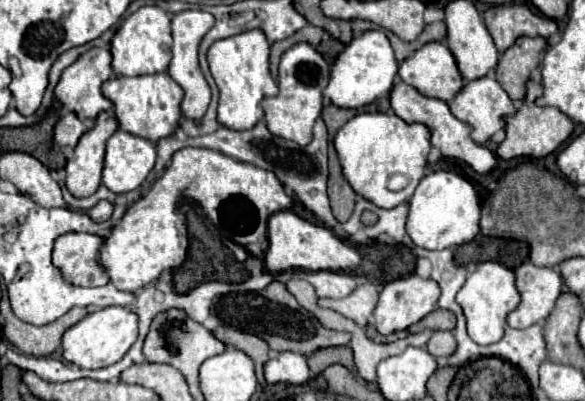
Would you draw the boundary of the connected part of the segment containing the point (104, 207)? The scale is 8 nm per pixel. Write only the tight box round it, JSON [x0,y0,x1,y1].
[90,200,112,222]

